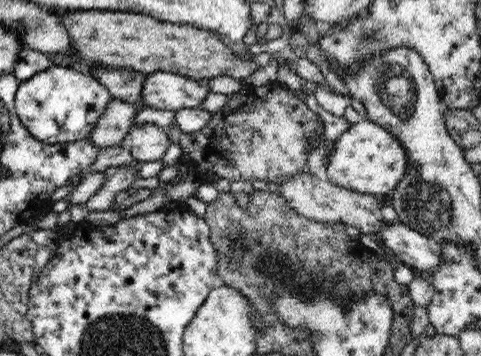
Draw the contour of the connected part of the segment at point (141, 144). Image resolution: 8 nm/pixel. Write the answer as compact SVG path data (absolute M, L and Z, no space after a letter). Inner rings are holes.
M151 123L131 128L128 138L130 155L140 163L161 161L171 144L165 129Z

